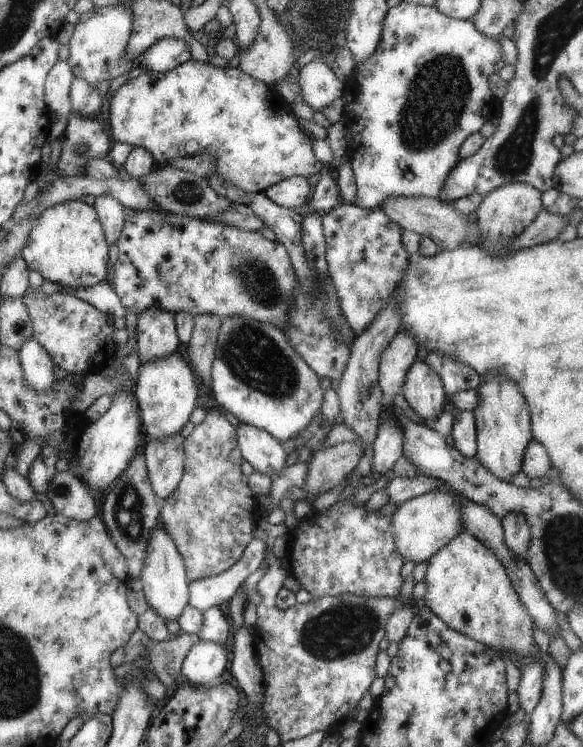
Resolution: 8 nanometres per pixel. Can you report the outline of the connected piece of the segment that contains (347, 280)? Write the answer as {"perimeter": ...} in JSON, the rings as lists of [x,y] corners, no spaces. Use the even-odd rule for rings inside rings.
{"perimeter":[[[344,202],[322,214],[322,224],[332,284],[348,326],[360,336],[370,328],[406,274],[411,256],[402,242],[403,229],[381,208],[368,210]]]}

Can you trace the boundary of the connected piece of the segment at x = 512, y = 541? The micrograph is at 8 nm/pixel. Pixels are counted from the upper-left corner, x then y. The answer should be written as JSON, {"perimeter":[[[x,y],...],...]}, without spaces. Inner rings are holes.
{"perimeter":[[[510,512],[501,519],[504,532],[504,542],[510,550],[512,556],[516,558],[526,559],[526,552],[528,550],[531,532],[524,514],[516,514]]]}

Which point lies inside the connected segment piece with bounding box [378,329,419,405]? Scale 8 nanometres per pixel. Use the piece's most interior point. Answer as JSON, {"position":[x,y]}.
{"position":[395,362]}

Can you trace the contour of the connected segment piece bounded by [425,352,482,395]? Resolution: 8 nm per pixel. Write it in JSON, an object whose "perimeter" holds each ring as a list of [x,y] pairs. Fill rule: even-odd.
{"perimeter":[[[429,352],[425,362],[440,376],[447,395],[474,390],[482,384],[478,372],[440,352]]]}

